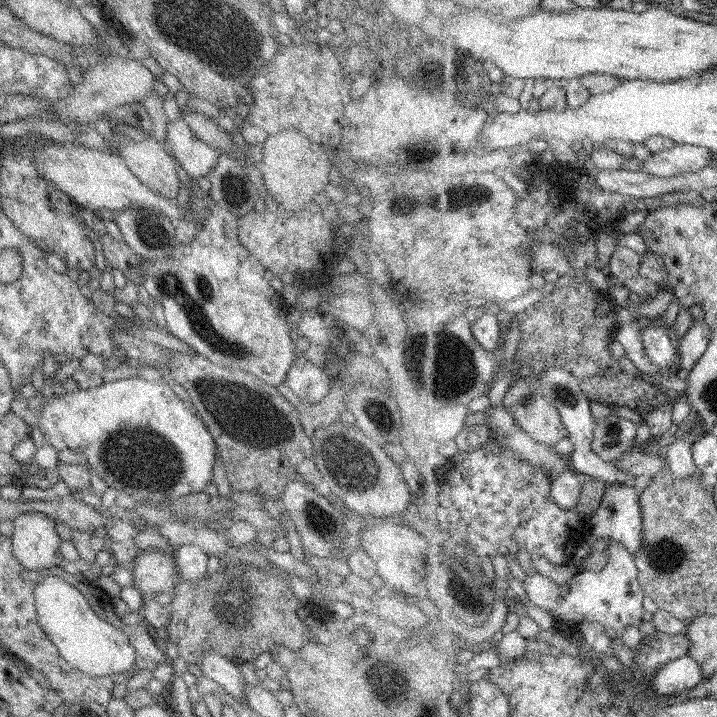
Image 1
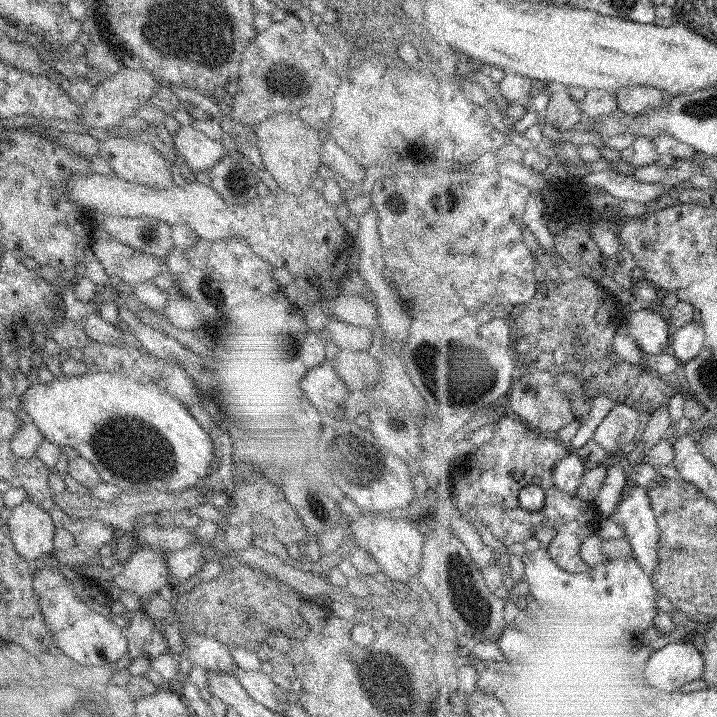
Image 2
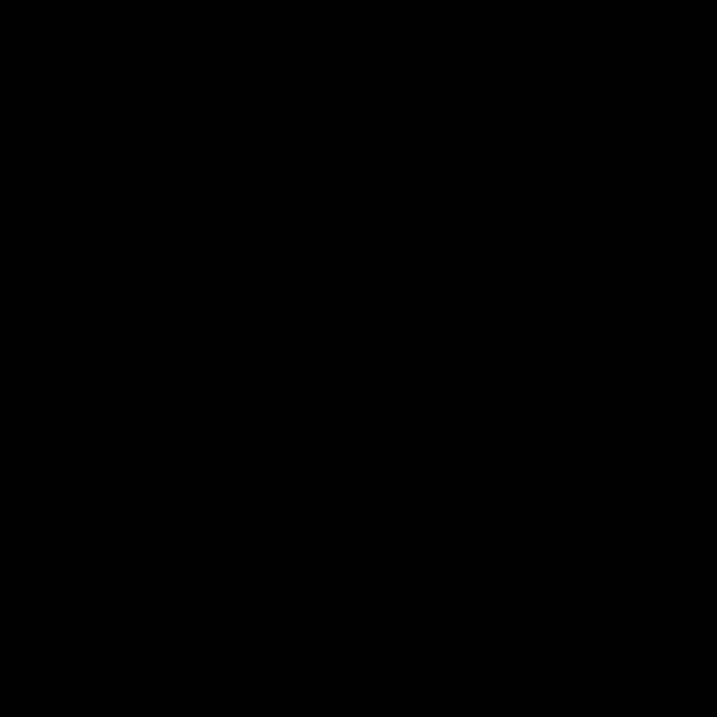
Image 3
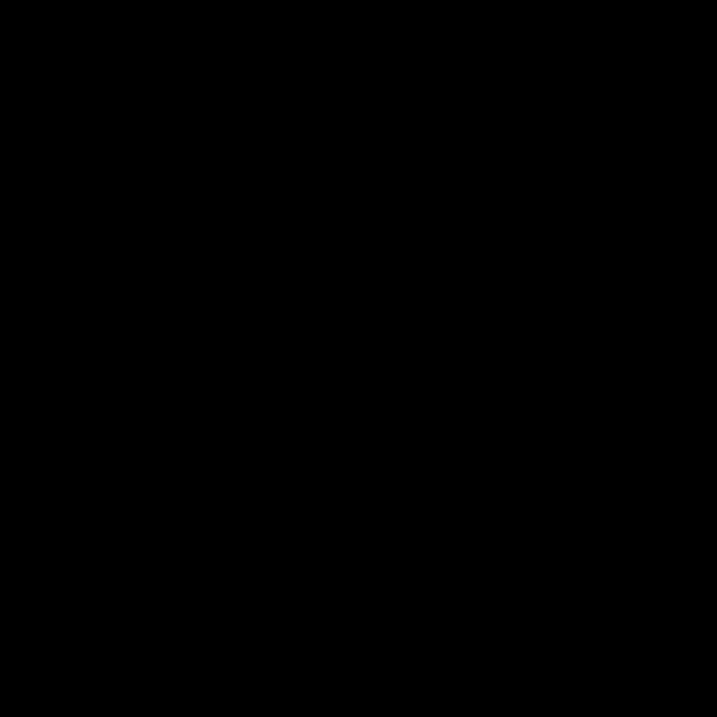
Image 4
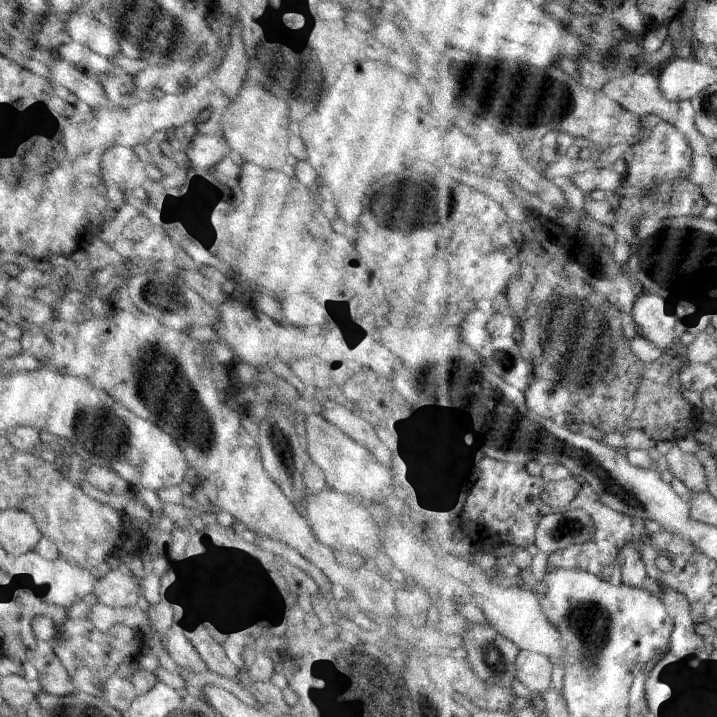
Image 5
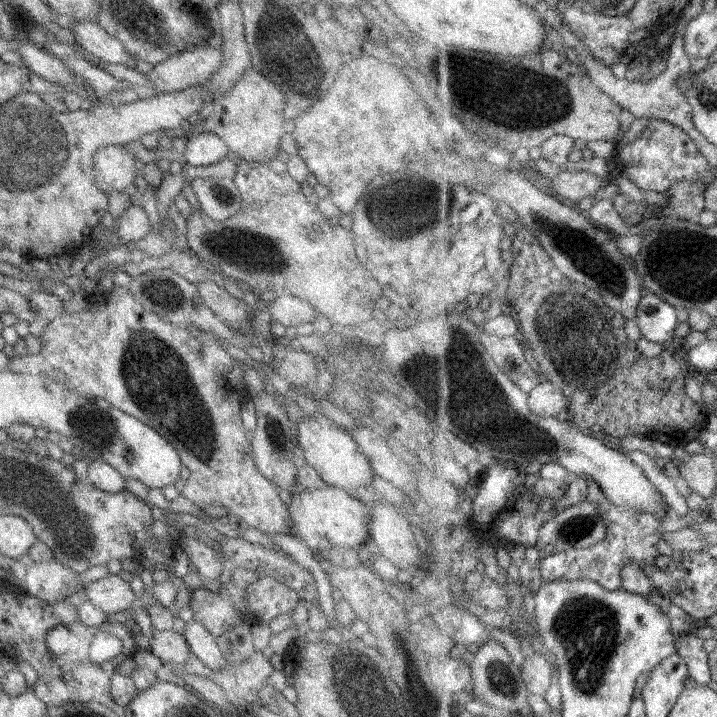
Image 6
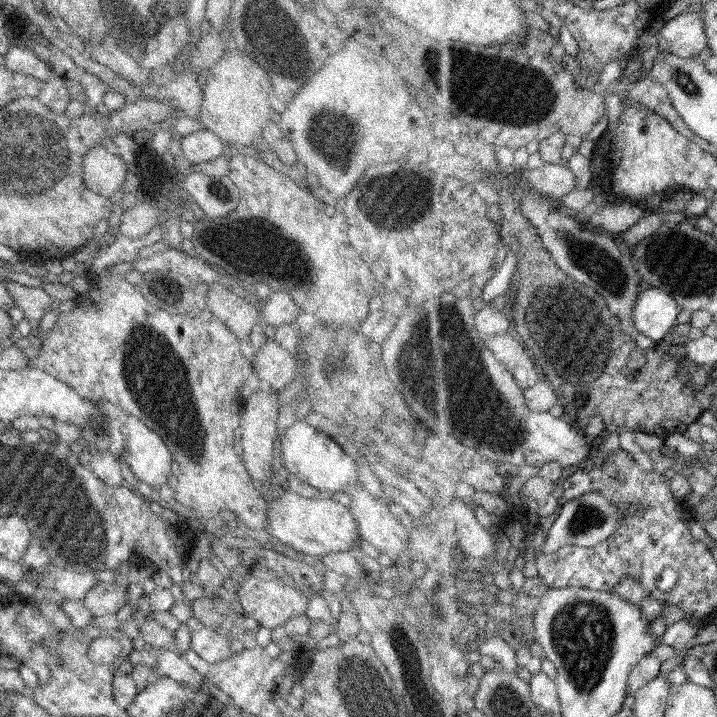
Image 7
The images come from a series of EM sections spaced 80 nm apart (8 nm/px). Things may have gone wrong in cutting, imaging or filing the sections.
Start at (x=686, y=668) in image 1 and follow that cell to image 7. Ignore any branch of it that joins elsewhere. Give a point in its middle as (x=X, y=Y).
(x=650, y=702)

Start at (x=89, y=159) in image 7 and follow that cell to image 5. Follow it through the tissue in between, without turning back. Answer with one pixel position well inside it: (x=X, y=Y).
(x=119, y=167)

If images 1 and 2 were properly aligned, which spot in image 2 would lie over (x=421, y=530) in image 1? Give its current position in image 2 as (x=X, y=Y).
(x=431, y=527)

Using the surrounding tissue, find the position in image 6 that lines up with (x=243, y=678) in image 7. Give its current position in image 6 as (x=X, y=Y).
(x=234, y=679)

